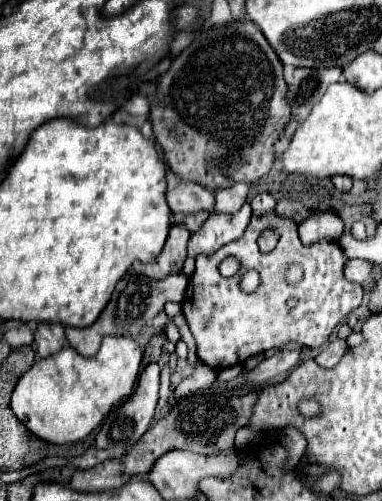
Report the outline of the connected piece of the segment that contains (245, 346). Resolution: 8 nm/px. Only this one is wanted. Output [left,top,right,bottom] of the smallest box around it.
[183,211,363,369]

